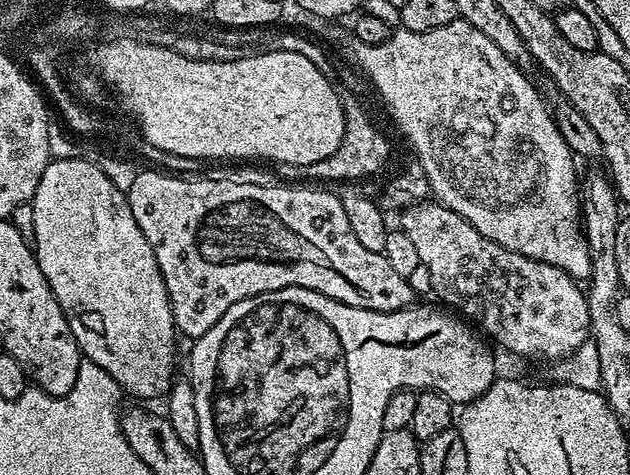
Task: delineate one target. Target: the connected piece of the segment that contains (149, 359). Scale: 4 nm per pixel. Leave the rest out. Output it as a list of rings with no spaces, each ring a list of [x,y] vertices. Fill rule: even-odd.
[[[51,159],[50,165],[44,170],[40,178],[40,186],[36,186],[36,194],[32,201],[34,213],[36,214],[36,238],[32,245],[34,255],[38,257],[38,265],[48,278],[48,286],[52,286],[52,294],[56,294],[56,302],[60,302],[60,310],[64,310],[64,318],[68,318],[68,326],[78,343],[78,349],[85,359],[90,360],[100,370],[104,370],[110,377],[118,383],[118,387],[123,393],[139,396],[139,401],[150,402],[165,397],[170,390],[170,385],[175,379],[174,373],[174,336],[176,329],[172,318],[172,306],[168,302],[168,290],[164,286],[164,278],[160,274],[160,266],[156,266],[156,254],[152,254],[152,246],[148,246],[148,238],[144,238],[144,233],[140,231],[140,226],[136,226],[136,218],[132,218],[132,210],[126,201],[126,194],[104,174],[92,162],[87,160],[55,160]]]

